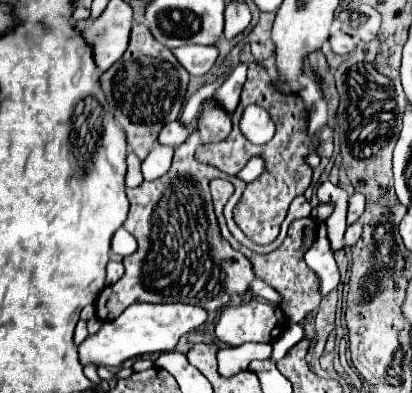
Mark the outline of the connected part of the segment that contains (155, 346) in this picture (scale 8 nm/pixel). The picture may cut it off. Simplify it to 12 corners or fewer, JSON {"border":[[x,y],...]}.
{"border":[[137,302],[79,344],[81,364],[175,350],[207,312]]}

